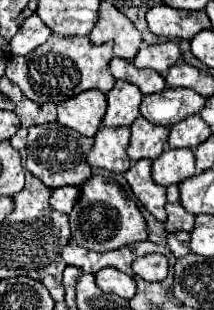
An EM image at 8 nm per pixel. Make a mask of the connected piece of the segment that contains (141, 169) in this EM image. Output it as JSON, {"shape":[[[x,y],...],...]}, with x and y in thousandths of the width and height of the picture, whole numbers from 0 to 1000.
{"shape":[[[645,513],[636,526],[617,526],[617,539],[589,552],[589,584],[607,590],[636,642],[738,706],[766,713],[776,706],[776,603],[729,597],[701,571],[701,539],[710,519],[692,513]]]}

